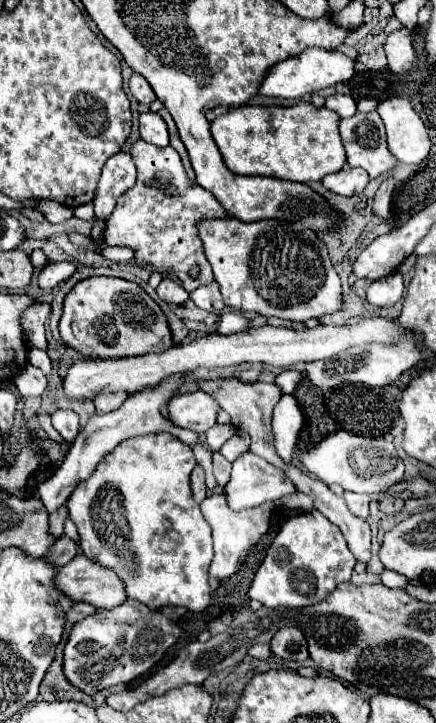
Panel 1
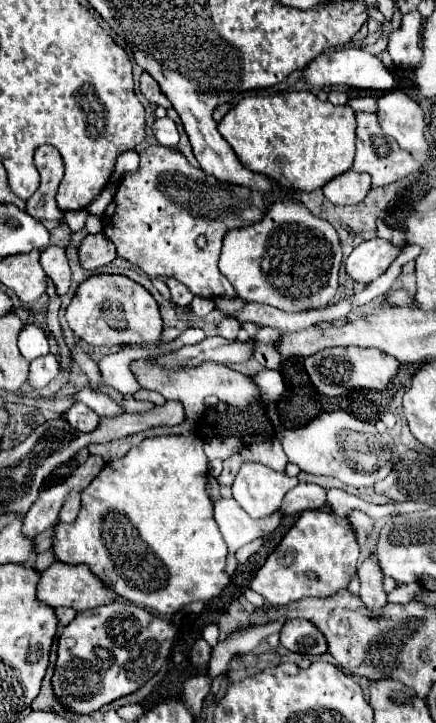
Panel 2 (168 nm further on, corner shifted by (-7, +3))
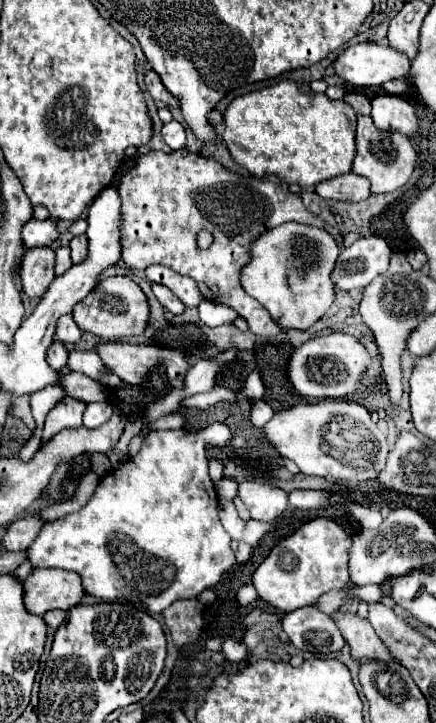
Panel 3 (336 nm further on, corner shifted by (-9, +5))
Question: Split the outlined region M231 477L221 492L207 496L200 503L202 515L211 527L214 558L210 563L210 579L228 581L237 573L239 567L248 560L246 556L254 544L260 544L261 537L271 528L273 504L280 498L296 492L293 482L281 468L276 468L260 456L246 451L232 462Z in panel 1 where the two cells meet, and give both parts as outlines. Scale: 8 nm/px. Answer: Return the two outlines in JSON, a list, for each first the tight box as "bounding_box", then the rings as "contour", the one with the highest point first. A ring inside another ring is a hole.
[{"bounding_box":[221,451,296,512],"contour":[[[246,451],[232,462],[231,477],[221,489],[226,495],[226,501],[230,510],[240,512],[249,508],[257,508],[257,506],[265,504],[274,504],[280,498],[288,496],[296,492],[293,482],[288,479],[281,468],[276,468],[263,460],[260,456]]]},{"bounding_box":[200,493,274,582],"contour":[[[214,493],[207,496],[200,503],[202,515],[208,521],[211,527],[211,536],[213,539],[214,558],[210,563],[209,577],[210,579],[219,579],[220,582],[228,581],[237,573],[239,567],[248,560],[246,556],[254,544],[260,544],[261,537],[266,535],[271,528],[271,517],[274,508],[272,504],[257,506],[257,508],[249,508],[240,512],[230,510],[224,493]]]}]

